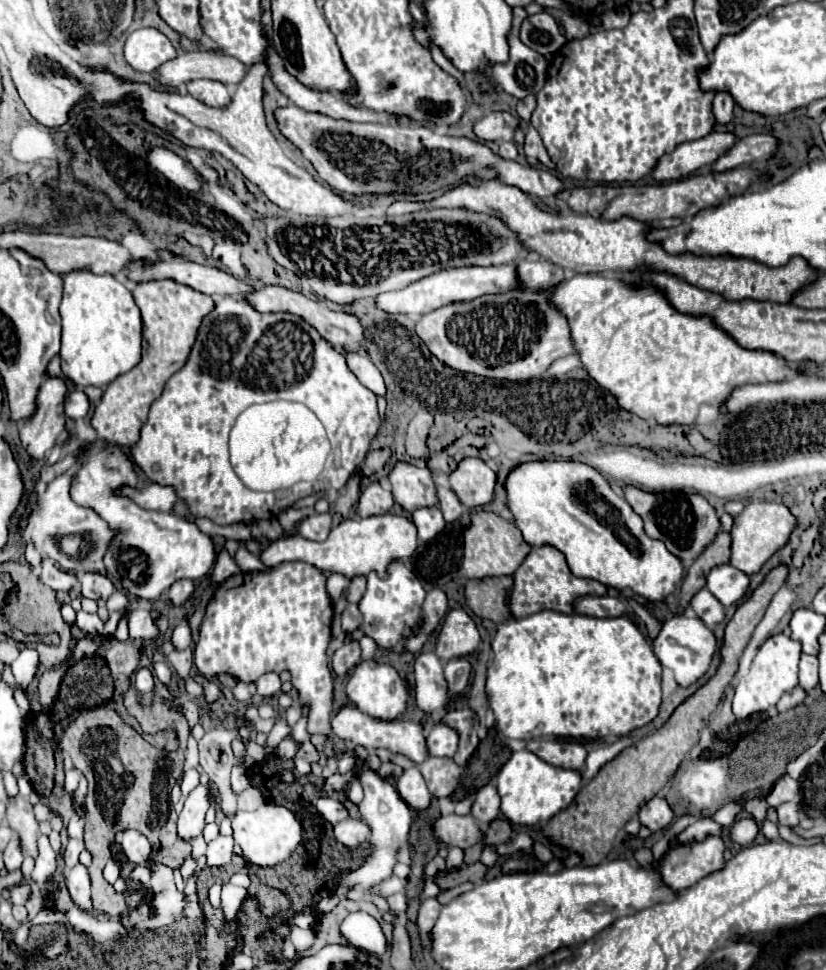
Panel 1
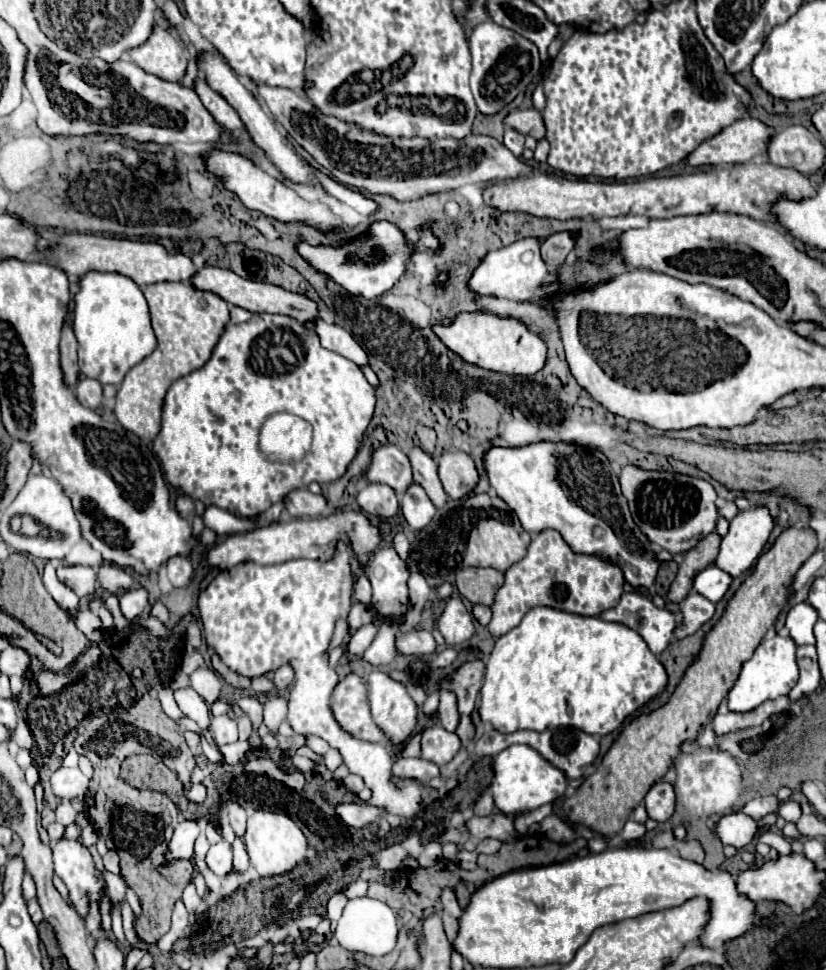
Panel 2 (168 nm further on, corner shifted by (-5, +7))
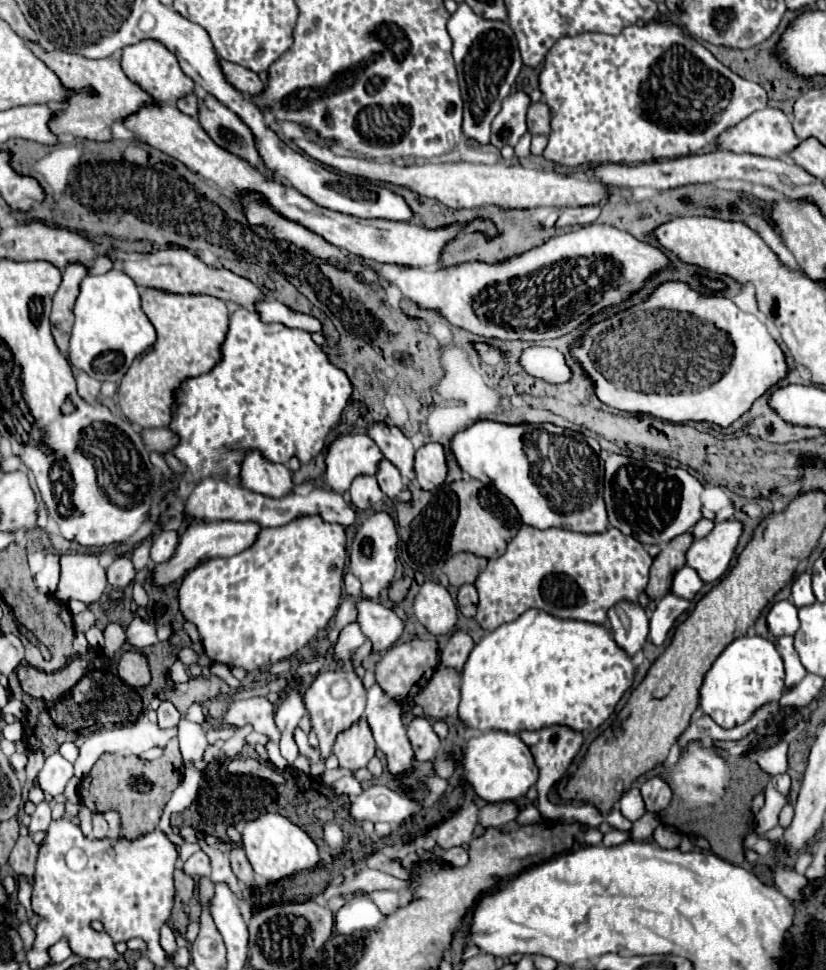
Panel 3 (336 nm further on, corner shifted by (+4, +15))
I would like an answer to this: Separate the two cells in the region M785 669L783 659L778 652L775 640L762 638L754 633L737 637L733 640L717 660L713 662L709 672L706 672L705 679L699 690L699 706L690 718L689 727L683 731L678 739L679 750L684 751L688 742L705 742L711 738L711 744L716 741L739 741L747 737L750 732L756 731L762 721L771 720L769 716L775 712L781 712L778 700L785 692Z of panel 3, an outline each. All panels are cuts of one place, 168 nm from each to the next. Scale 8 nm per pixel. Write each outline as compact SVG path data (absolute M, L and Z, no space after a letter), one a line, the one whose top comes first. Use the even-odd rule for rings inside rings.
M754 633L737 637L713 662L699 690L700 712L721 728L732 729L751 719L766 704L778 702L785 692L785 669L775 640Z
M778 702L766 704L765 707L761 707L759 710L753 713L750 720L747 720L745 724L736 726L732 729L721 728L717 725L712 718L700 712L700 709L696 709L696 712L692 714L690 718L689 727L683 731L678 739L679 750L684 751L688 742L705 742L707 738L711 738L709 742L711 744L716 741L739 741L747 737L750 732L756 731L758 725L762 721L771 720L769 716L775 714L775 712L781 712L781 708Z

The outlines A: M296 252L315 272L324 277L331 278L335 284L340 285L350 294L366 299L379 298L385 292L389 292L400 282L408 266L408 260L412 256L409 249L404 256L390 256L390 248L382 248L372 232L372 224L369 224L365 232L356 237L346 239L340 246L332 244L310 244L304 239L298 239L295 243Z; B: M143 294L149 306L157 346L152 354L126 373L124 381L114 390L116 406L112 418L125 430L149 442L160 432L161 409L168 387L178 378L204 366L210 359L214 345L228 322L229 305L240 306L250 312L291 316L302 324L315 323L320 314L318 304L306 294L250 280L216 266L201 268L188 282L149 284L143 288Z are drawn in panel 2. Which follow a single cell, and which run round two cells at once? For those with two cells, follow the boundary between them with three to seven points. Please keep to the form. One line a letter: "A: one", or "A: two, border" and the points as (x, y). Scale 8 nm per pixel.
A: one
B: two, border (191, 281), (193, 285), (200, 289), (217, 293), (229, 304)

